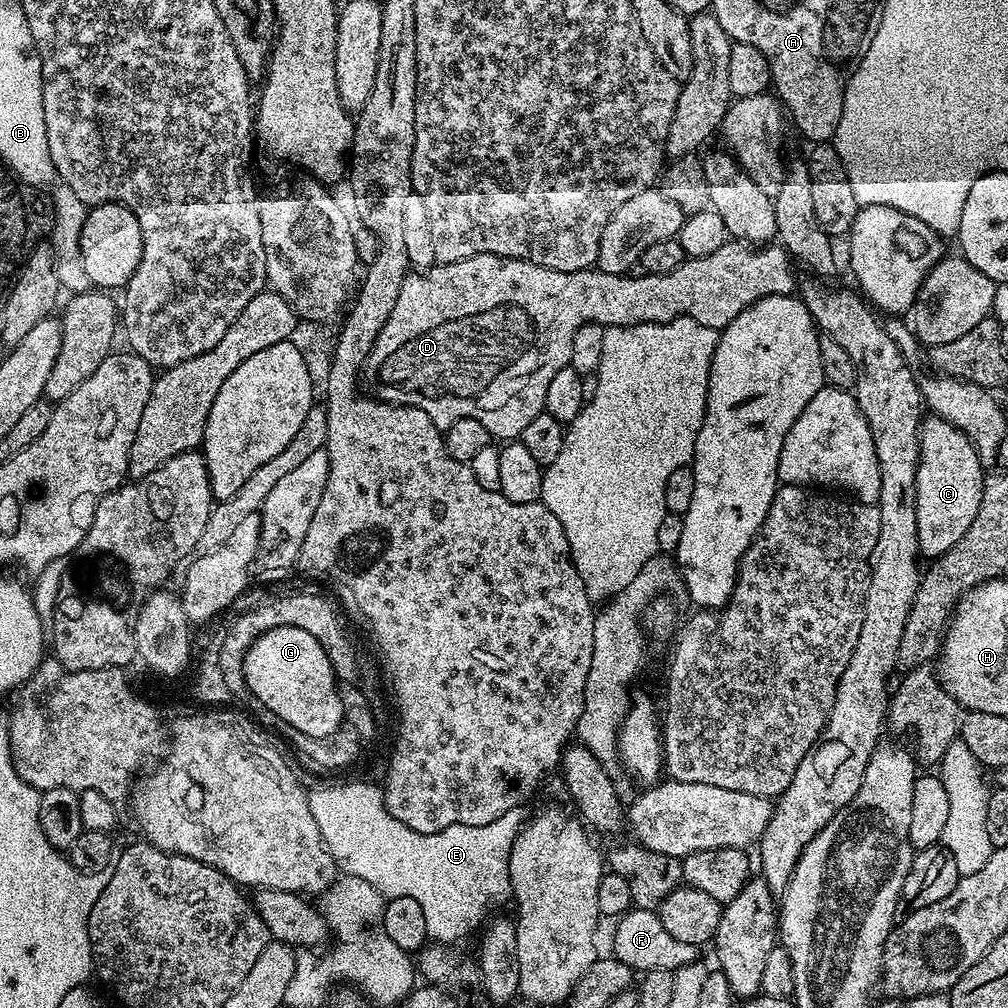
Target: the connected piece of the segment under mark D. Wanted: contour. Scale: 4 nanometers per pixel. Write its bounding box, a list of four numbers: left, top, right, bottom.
[363,242,797,442]

